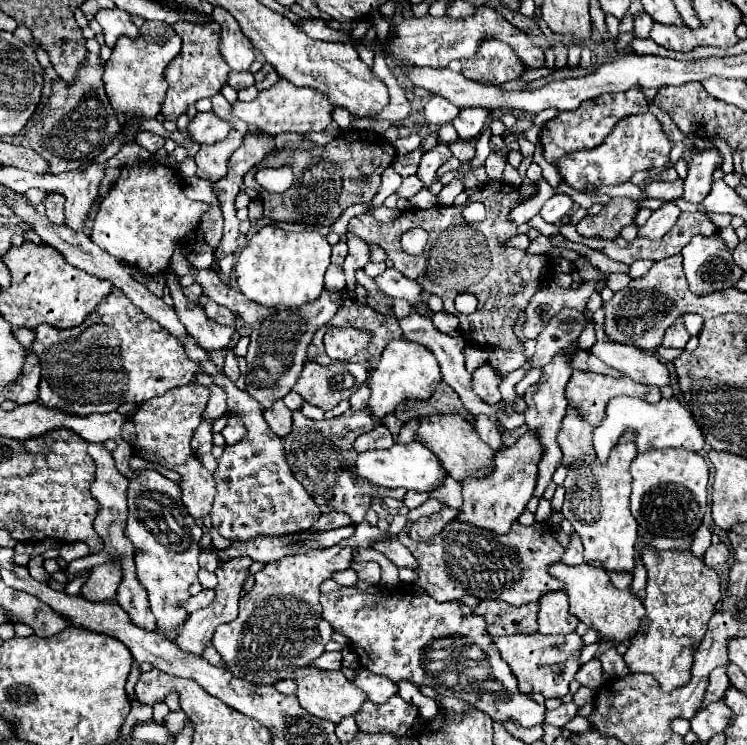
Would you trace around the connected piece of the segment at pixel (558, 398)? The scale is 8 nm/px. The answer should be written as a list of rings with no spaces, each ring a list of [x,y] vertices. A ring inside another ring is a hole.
[[[560,353],[556,355],[546,367],[542,367],[542,377],[540,381],[530,387],[524,395],[524,401],[528,405],[528,411],[524,413],[526,415],[526,425],[528,425],[528,431],[536,433],[540,445],[542,445],[542,459],[538,463],[538,481],[536,481],[536,489],[534,489],[534,497],[542,497],[542,493],[546,491],[548,483],[552,481],[552,475],[554,471],[558,469],[558,465],[562,463],[562,451],[558,447],[558,441],[556,441],[556,435],[558,435],[558,429],[560,429],[560,421],[564,419],[564,413],[566,413],[566,407],[568,407],[568,401],[566,401],[566,383],[570,381],[570,375],[572,375],[572,369],[568,365],[568,353]]]

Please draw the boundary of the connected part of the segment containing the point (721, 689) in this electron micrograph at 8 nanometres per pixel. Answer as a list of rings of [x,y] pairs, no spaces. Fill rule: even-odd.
[[[726,667],[714,669],[714,671],[710,673],[710,685],[708,685],[708,689],[706,689],[704,705],[722,699],[728,687],[730,687],[730,679],[728,679],[728,675],[726,675]]]

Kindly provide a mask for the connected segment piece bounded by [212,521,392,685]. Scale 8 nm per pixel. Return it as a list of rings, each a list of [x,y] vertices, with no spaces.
[[[368,521],[356,525],[350,539],[344,539],[328,549],[312,549],[304,555],[284,557],[268,563],[256,573],[254,589],[240,597],[238,617],[220,625],[212,637],[212,645],[220,653],[226,669],[240,679],[256,685],[276,685],[282,679],[292,679],[294,671],[310,665],[324,653],[332,637],[332,627],[322,621],[320,609],[320,583],[330,579],[334,571],[348,569],[358,548],[370,548],[374,541],[390,539],[388,531],[380,531]]]

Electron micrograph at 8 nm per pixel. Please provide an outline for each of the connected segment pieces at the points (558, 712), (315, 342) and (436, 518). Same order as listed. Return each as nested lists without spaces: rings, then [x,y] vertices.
[[[562,703],[558,709],[548,709],[546,711],[546,717],[544,717],[544,723],[546,725],[556,725],[556,727],[564,727],[574,715],[576,715],[578,707],[574,703]]]
[[[320,327],[312,339],[312,343],[308,345],[308,361],[316,361],[320,365],[328,365],[328,355],[324,353],[324,343],[322,343],[322,337],[326,333],[326,327]]]
[[[444,505],[438,513],[432,513],[432,515],[426,515],[426,517],[420,517],[418,521],[414,521],[408,535],[414,541],[432,543],[432,539],[444,529],[446,523],[450,523],[456,517],[456,513],[458,513],[458,509],[452,509],[452,507]]]

